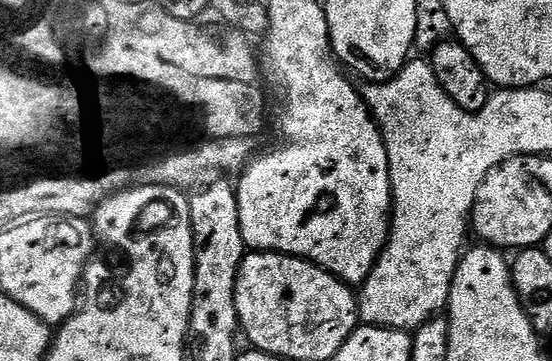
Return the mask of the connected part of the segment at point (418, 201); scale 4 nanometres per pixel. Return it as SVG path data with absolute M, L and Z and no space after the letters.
M410 60L405 63L395 73L393 78L387 78L384 82L370 82L361 87L360 93L366 99L366 105L370 107L370 113L374 115L374 120L378 124L378 129L382 132L382 138L386 141L388 148L388 160L390 161L390 189L392 191L392 225L390 236L382 253L378 256L378 261L374 264L374 271L366 277L366 281L360 287L358 299L358 317L367 326L385 326L388 330L413 331L422 326L429 318L435 317L438 310L447 305L450 301L450 289L454 283L454 274L458 270L458 263L464 253L462 241L468 234L468 223L470 211L474 209L474 201L478 195L478 189L482 183L478 178L478 138L498 138L498 112L492 110L492 106L484 104L473 114L470 110L465 110L465 105L459 104L455 99L449 98L445 88L440 84L437 72L430 65L429 61L414 62Z

